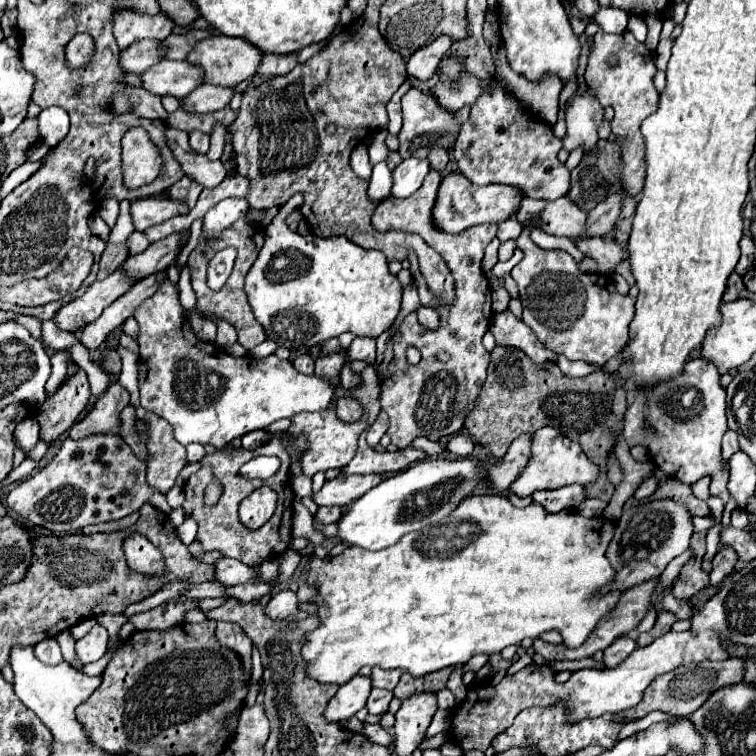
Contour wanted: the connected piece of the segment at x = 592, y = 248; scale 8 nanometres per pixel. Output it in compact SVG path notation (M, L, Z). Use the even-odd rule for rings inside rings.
M589 237L589 239L577 239L575 241L577 249L587 255L593 257L599 265L617 265L625 259L625 249L621 245L617 245L613 239L603 239L603 237Z

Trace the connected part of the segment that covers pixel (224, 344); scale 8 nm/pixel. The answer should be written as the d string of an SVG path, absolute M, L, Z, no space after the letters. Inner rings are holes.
M215 321L219 333L217 333L217 339L215 339L215 345L221 347L221 349L229 349L235 341L237 341L237 333L233 329L233 325L229 325L227 321Z

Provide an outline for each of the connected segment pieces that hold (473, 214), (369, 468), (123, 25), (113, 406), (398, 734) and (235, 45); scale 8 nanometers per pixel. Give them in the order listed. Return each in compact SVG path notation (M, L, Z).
M451 171L441 181L433 219L439 229L447 233L461 233L479 223L501 223L511 219L521 205L521 197L523 193L519 187L503 183L489 183L485 187L477 187L475 183L469 183L469 179L465 179L465 175L461 175L459 171Z
M369 425L367 429L363 429L363 433L359 435L359 449L357 449L357 455L353 457L353 461L341 469L343 475L365 475L365 473L397 473L401 469L405 469L407 465L419 461L419 459L425 459L427 455L419 449L413 449L413 447L407 447L407 449L401 449L399 453L389 453L389 451L375 451L373 447L367 445L365 441L365 435L369 431Z
M119 11L115 15L113 35L119 49L125 49L141 39L165 39L171 35L171 29L173 21L163 13L149 17L137 11Z
M119 383L111 385L95 403L95 407L71 427L71 439L85 439L95 433L121 435L121 411L130 403L130 393Z
M435 693L413 695L403 701L401 709L395 715L393 727L393 751L395 755L411 755L415 747L425 739L425 731L437 711Z
M213 35L203 39L201 43L197 43L197 47L189 53L191 63L197 63L203 67L205 71L205 83L213 83L213 85L225 85L225 87L235 87L241 81L253 77L259 71L261 59L265 57L265 53L255 47L249 39L245 37L229 37L229 35Z

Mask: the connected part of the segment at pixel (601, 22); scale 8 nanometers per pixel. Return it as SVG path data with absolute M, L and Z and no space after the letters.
M599 7L599 11L593 17L593 21L605 33L623 33L627 27L627 19L629 19L629 15L615 7Z

